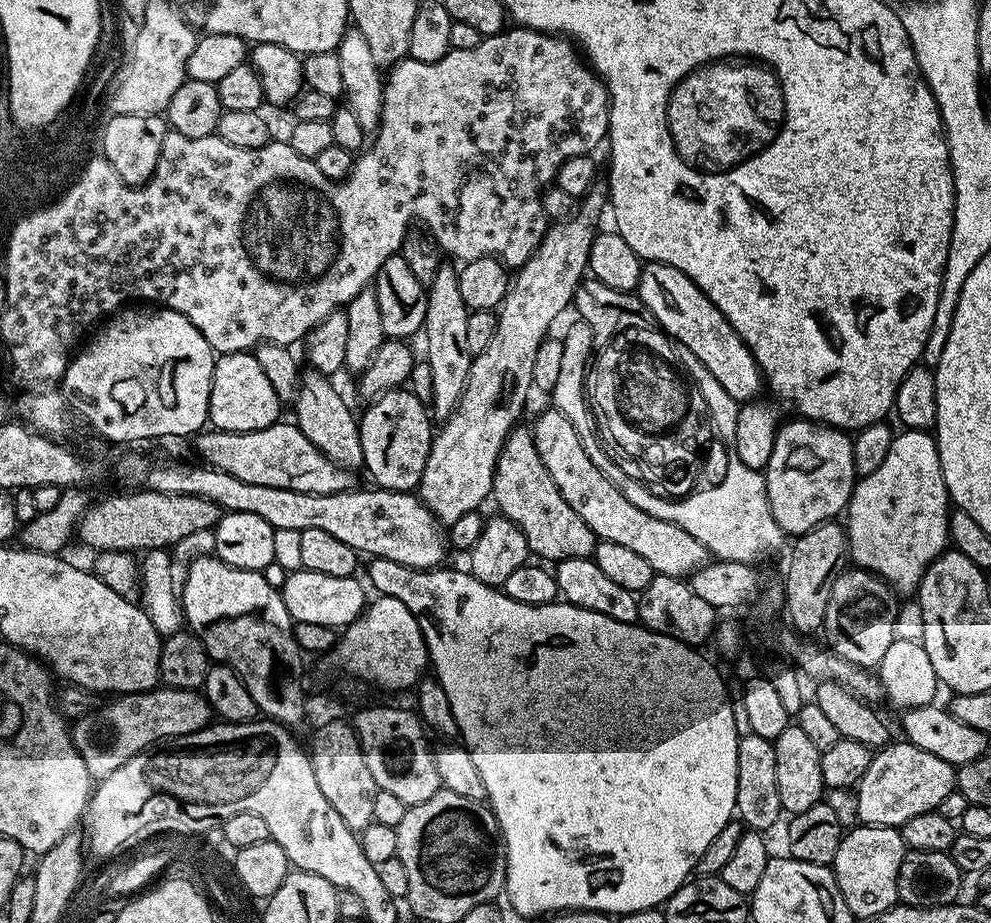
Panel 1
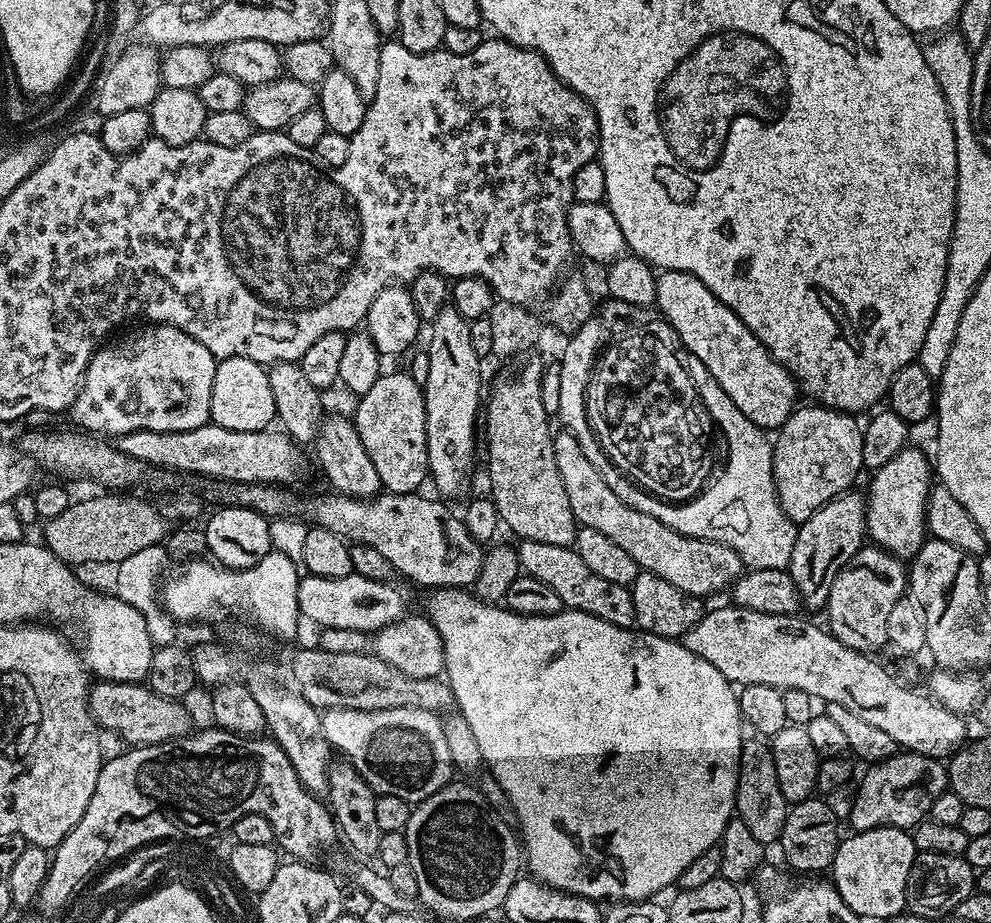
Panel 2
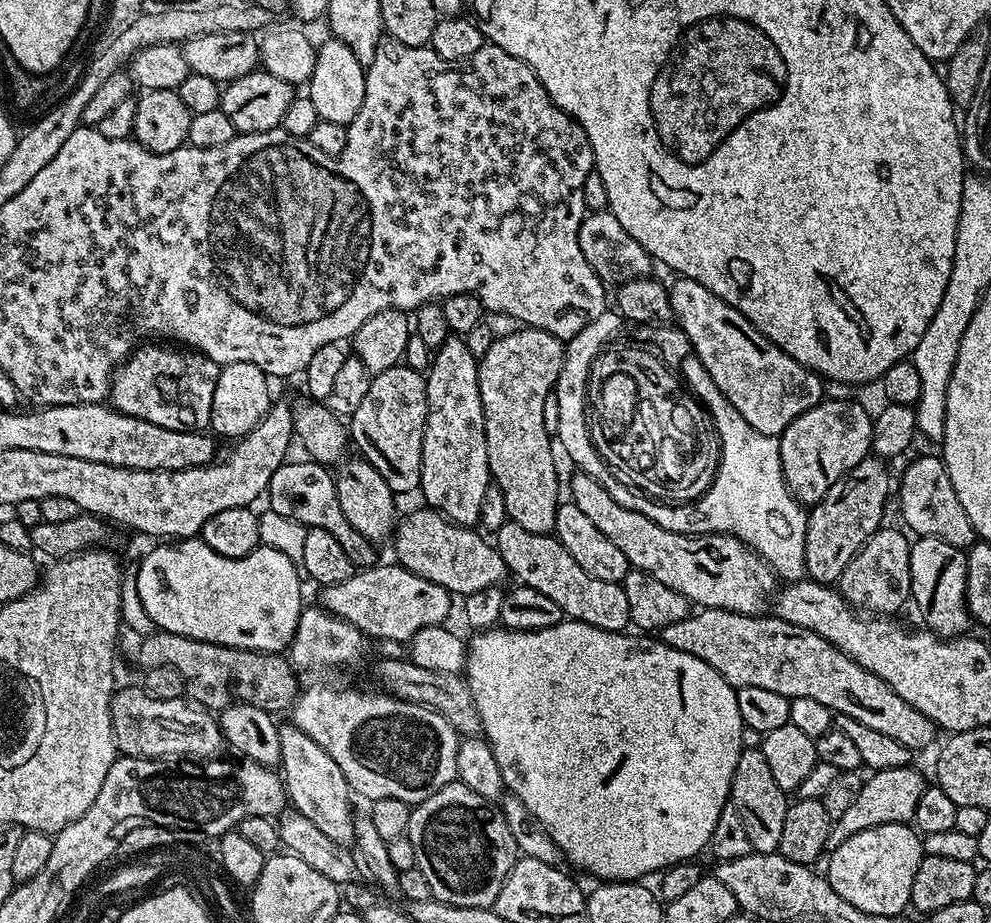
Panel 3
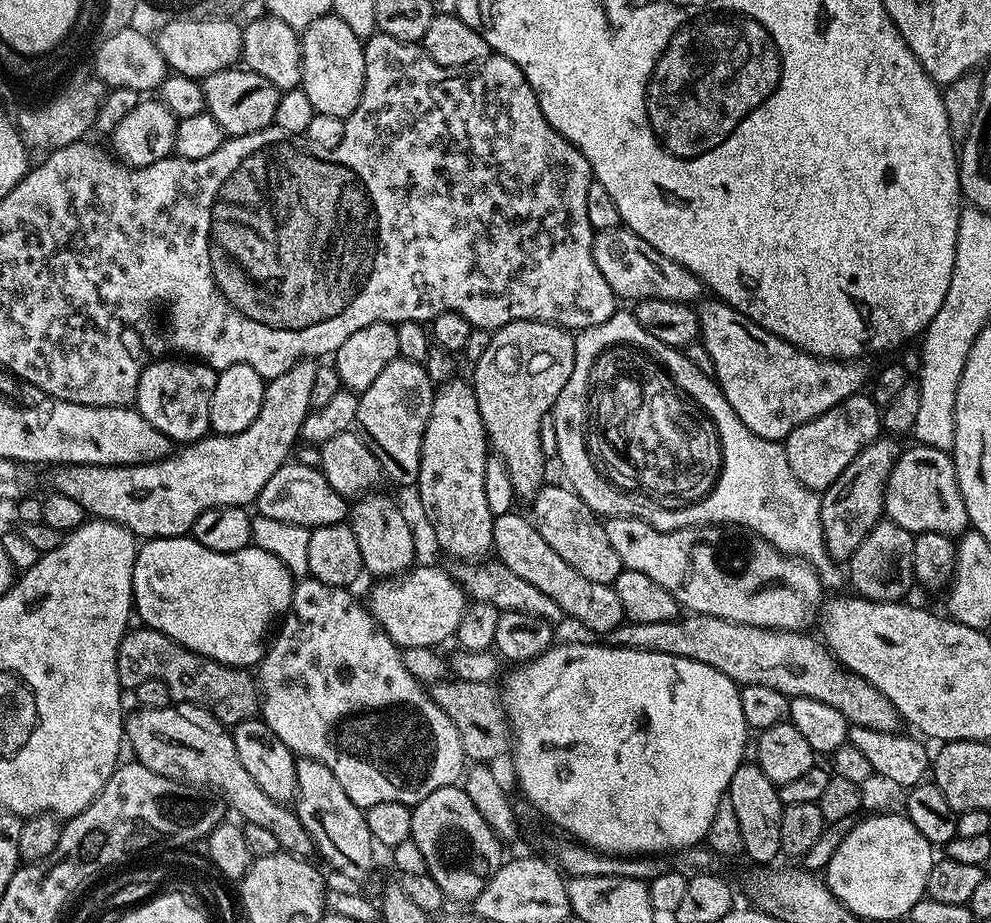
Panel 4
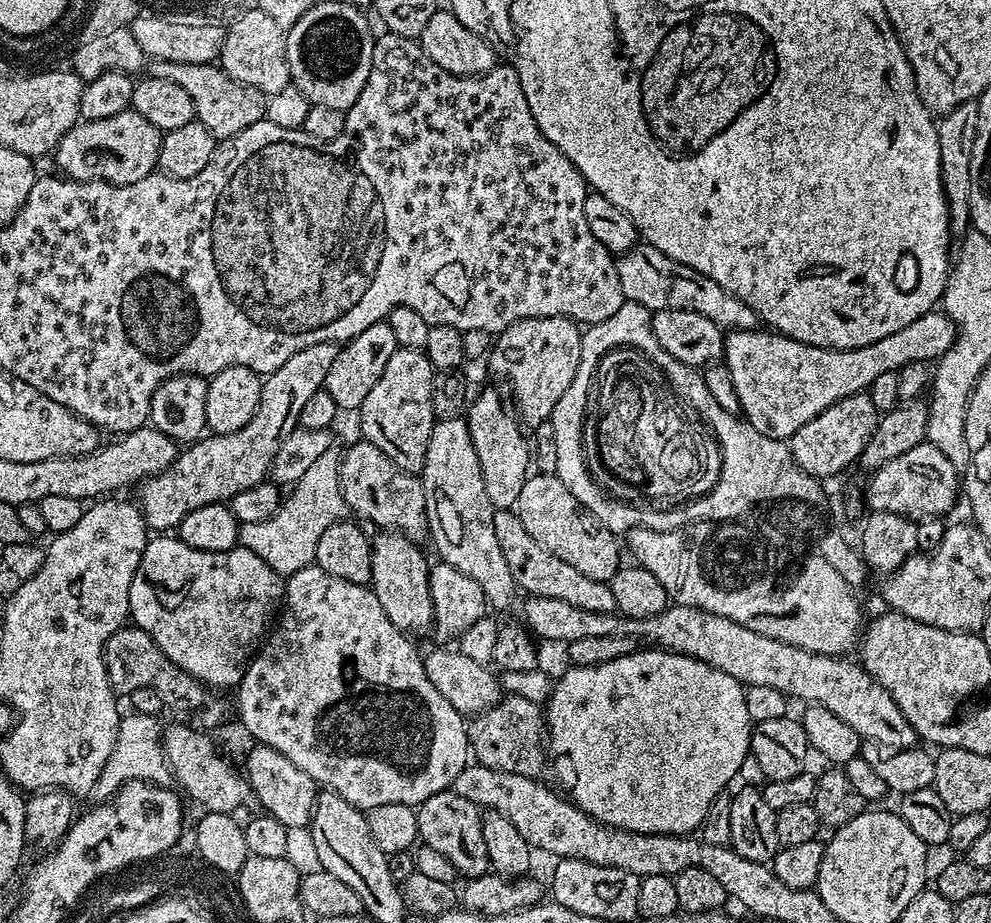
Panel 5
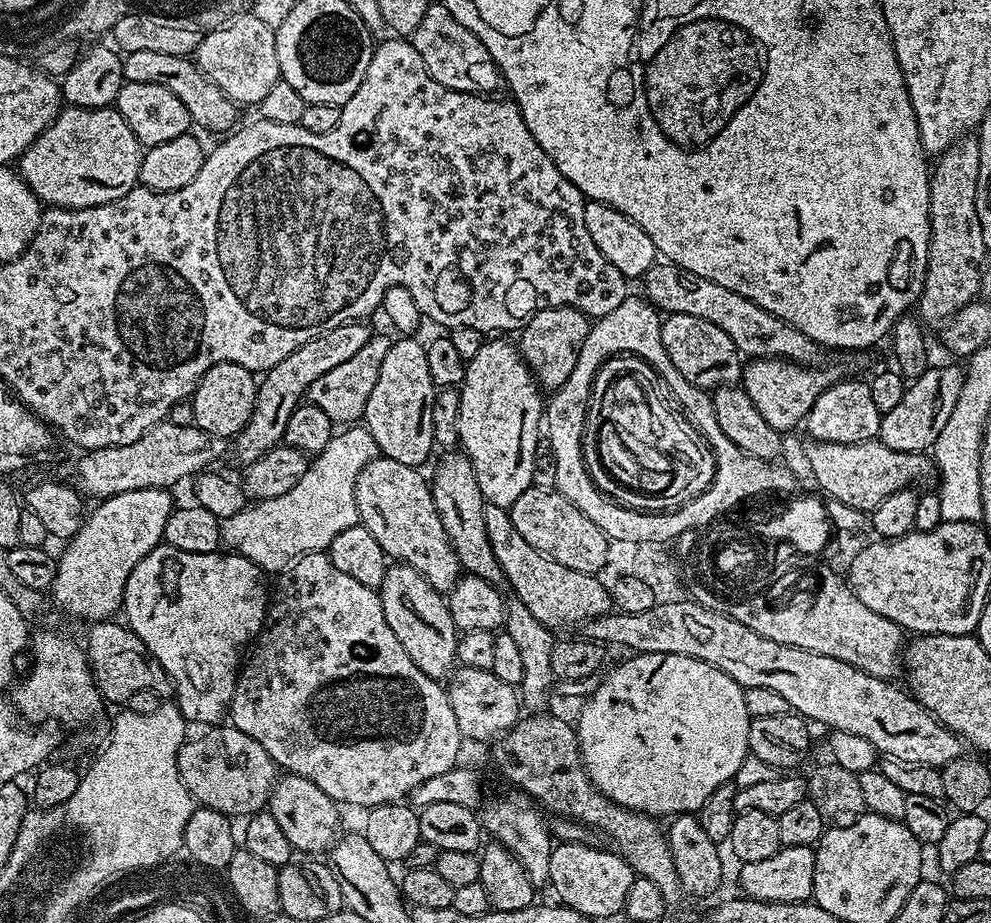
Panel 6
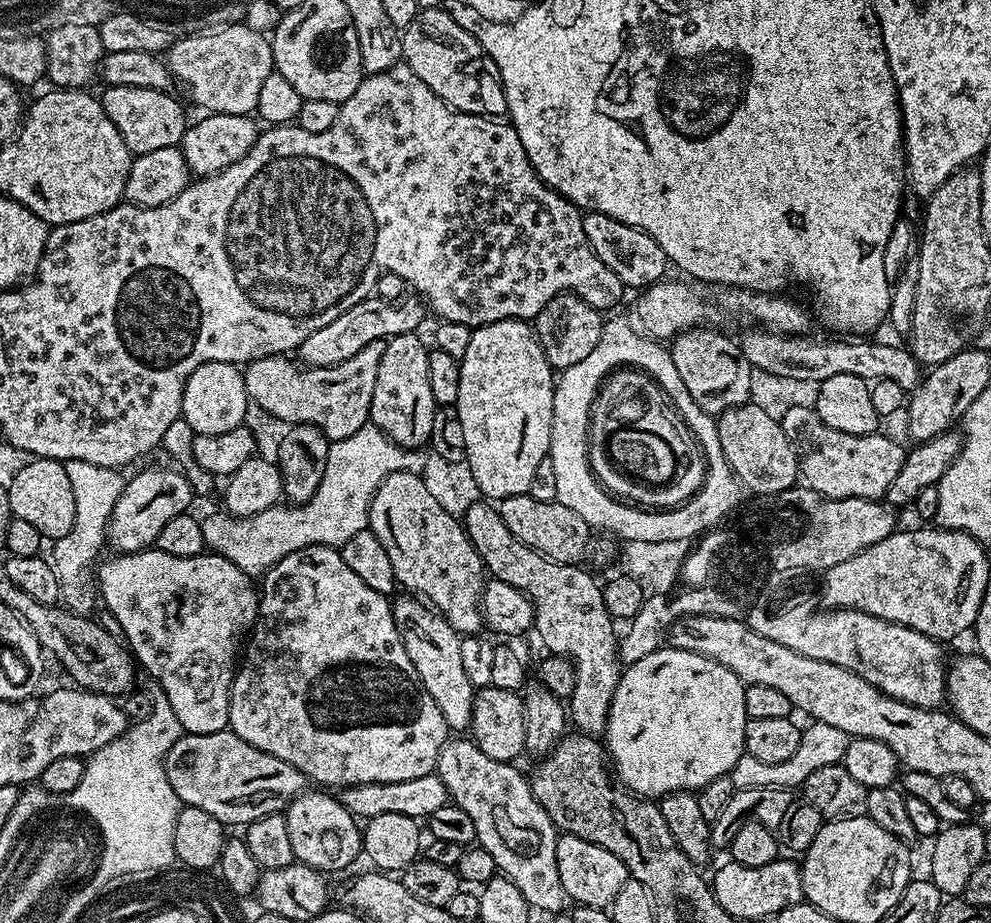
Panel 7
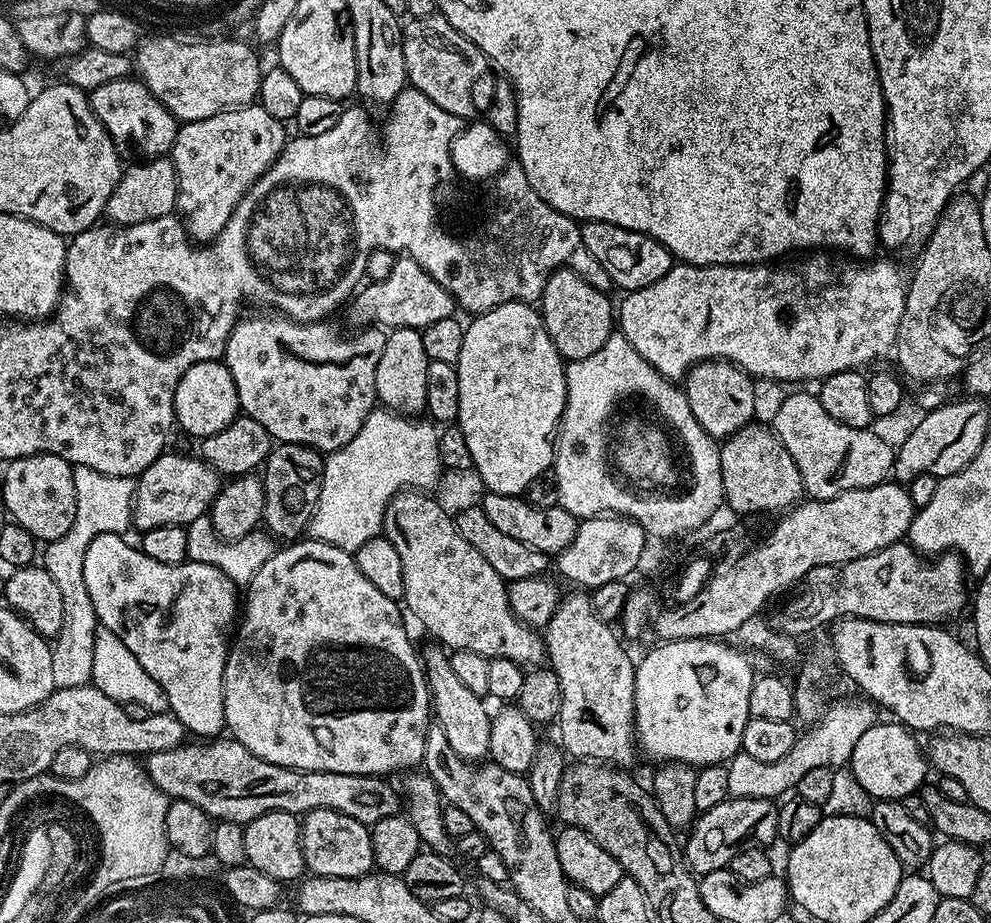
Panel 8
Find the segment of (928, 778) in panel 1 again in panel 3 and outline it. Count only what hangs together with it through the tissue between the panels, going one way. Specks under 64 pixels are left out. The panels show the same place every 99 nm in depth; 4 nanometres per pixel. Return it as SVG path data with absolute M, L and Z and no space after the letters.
M916 766L872 772L865 779L862 790L858 790L858 798L854 798L854 803L846 809L846 814L834 821L828 835L828 848L842 846L846 838L858 834L863 828L883 824L908 824L912 820L914 810L918 810L918 798L922 798L925 787L924 776Z

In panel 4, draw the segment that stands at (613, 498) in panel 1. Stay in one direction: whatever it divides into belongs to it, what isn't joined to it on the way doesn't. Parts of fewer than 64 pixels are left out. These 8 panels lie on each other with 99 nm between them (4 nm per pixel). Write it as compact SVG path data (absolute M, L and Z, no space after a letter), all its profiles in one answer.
M614 518L613 520L604 520L604 529L610 538L610 546L614 546L614 551L618 553L618 558L624 563L625 568L638 570L642 574L650 574L650 578L654 578L654 582L658 582L658 586L663 586L665 590L670 590L670 594L674 594L674 598L679 602L681 609L687 610L692 614L722 618L735 624L749 624L750 626L758 626L759 628L778 628L786 632L794 632L797 630L811 629L810 626L815 620L817 623L818 613L821 611L822 605L826 600L826 589L824 585L820 583L816 569L804 563L803 560L797 560L795 556L784 556L770 542L759 538L753 539L753 544L748 548L748 561L745 562L744 569L742 569L741 572L727 572L727 570L720 565L721 529L719 527L701 526L698 528L683 528L677 532L663 532L654 526L650 526L646 522L642 522L638 518Z

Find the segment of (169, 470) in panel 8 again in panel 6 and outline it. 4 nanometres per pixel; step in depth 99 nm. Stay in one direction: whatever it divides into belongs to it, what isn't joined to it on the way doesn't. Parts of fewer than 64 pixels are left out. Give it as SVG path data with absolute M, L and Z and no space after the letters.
M147 488L126 490L126 494L99 501L56 560L56 577L50 589L53 602L83 622L111 621L115 617L112 615L121 611L126 582L134 566L163 541L166 518L170 518L174 507L172 495L166 488Z

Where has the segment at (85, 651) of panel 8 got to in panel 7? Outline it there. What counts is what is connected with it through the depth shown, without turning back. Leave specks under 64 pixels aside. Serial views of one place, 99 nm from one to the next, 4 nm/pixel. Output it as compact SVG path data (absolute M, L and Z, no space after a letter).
M66 460L63 466L74 490L74 526L70 526L70 534L51 541L50 563L54 578L58 578L59 603L77 616L88 616L95 610L96 604L98 608L98 585L93 579L94 565L101 555L100 547L105 547L108 523L124 489L126 476L119 468L94 466L94 462Z

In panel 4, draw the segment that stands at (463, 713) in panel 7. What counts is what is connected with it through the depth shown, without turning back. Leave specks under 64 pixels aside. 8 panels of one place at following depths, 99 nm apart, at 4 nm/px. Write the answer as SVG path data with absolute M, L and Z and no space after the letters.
M380 490L365 494L350 508L350 523L354 538L358 538L358 550L362 550L364 571L372 578L391 578L408 571L417 563L416 540L412 537L412 524L404 512Z

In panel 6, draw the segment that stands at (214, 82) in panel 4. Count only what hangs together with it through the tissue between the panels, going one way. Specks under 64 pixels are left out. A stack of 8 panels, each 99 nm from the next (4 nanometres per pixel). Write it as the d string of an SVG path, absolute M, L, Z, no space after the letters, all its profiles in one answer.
M134 50L133 52L123 53L124 61L124 79L127 82L151 82L158 86L166 86L166 90L170 90L182 102L182 106L186 106L186 110L190 110L190 118L193 125L198 129L205 128L208 132L224 132L220 134L228 134L237 127L236 112L238 106L226 94L222 94L222 90L218 90L218 86L214 86L212 80L206 78L206 74L202 74L202 70L196 64L195 59L186 56L175 56L174 54L162 54L155 50Z

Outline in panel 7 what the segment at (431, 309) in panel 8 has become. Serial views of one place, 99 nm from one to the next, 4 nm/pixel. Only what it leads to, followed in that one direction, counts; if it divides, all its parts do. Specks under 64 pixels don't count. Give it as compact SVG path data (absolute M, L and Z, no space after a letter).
M373 294L368 299L358 302L358 306L346 310L346 314L338 314L338 318L330 322L330 326L322 326L322 330L314 330L314 334L310 334L310 338L306 338L306 342L300 344L299 359L305 365L314 368L334 366L338 362L346 362L346 358L354 358L354 354L358 354L362 346L370 346L370 342L387 341L398 334L416 332L419 324L424 320L425 305L419 299L403 300L399 302L382 300Z

